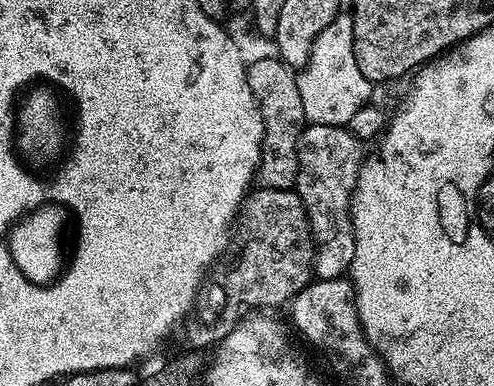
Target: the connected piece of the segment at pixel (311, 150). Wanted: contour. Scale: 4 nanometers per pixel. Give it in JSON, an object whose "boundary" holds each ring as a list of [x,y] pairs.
{"boundary":[[[309,124],[302,128],[298,142],[296,190],[310,218],[314,238],[314,273],[319,279],[343,278],[349,272],[356,253],[350,202],[362,168],[362,147],[363,140],[356,138],[349,126]]]}

